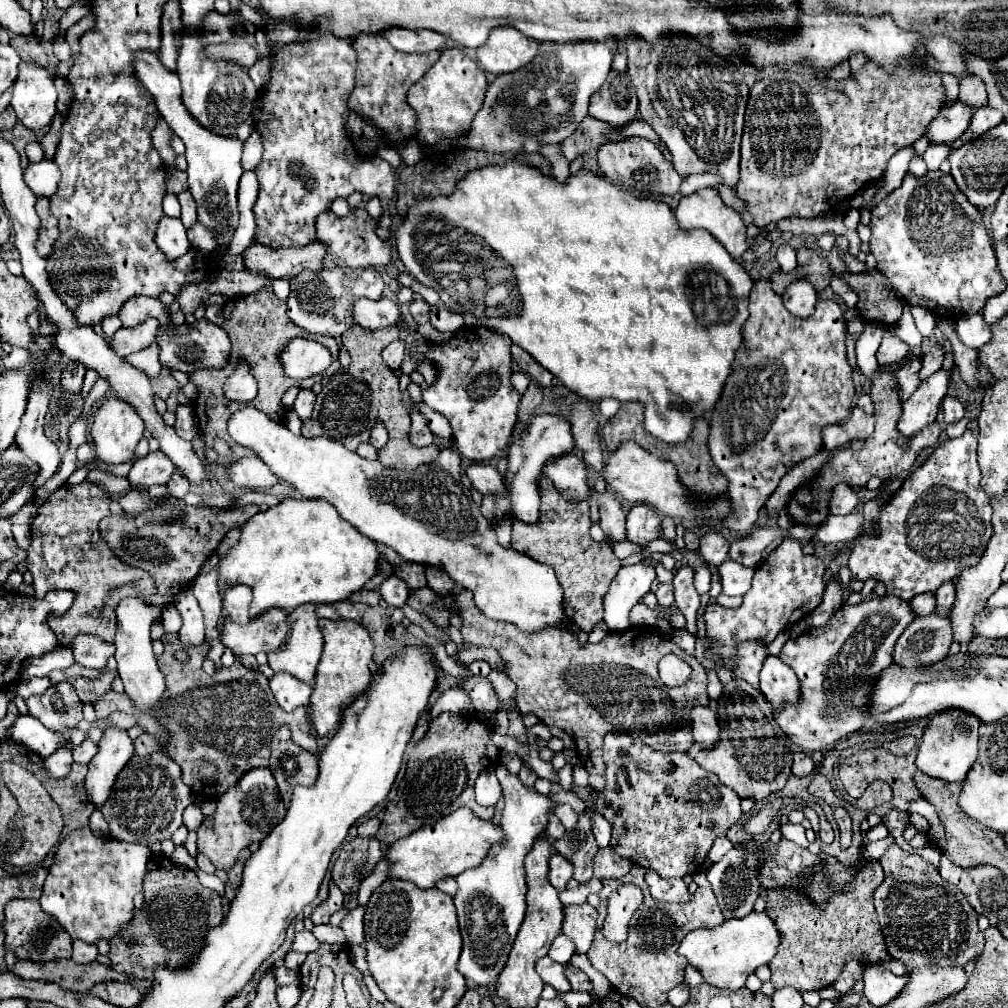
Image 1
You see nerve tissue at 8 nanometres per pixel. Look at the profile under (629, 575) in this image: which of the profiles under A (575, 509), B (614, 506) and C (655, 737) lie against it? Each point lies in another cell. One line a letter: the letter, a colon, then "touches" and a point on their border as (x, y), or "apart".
A: touches (608, 590)
B: apart
C: touches (619, 631)

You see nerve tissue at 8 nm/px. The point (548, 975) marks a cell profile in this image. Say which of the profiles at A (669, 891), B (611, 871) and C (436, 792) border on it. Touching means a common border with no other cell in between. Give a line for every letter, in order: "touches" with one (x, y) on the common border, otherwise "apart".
A: apart
B: apart
C: apart

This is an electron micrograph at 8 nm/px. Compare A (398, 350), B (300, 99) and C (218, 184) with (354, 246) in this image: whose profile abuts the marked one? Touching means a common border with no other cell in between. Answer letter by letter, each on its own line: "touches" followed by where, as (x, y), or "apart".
A: apart
B: touches (315, 222)
C: apart

